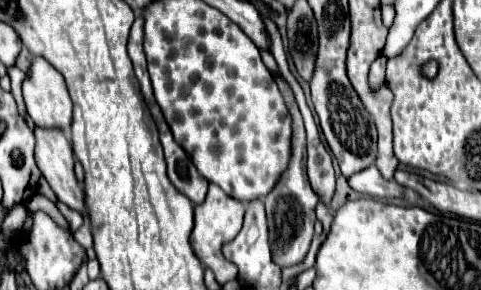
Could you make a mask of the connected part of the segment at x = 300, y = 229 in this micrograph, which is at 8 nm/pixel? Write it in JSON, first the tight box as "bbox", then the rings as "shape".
{"bbox":[264,76,318,266],"shape":[[[274,76],[274,80],[278,82],[278,86],[280,86],[280,90],[284,94],[284,100],[288,104],[288,110],[292,114],[294,136],[292,136],[292,160],[290,160],[290,166],[288,166],[286,174],[282,174],[276,188],[266,196],[264,204],[266,204],[268,226],[270,226],[270,248],[272,248],[272,254],[274,254],[274,262],[278,262],[278,266],[296,266],[296,264],[304,262],[304,258],[306,258],[306,254],[310,250],[312,238],[314,238],[314,222],[316,222],[314,208],[318,204],[318,196],[312,192],[308,176],[306,176],[306,130],[304,130],[300,110],[298,110],[296,102],[294,102],[294,94],[292,94],[290,86],[284,80],[280,80],[276,76]]]}

